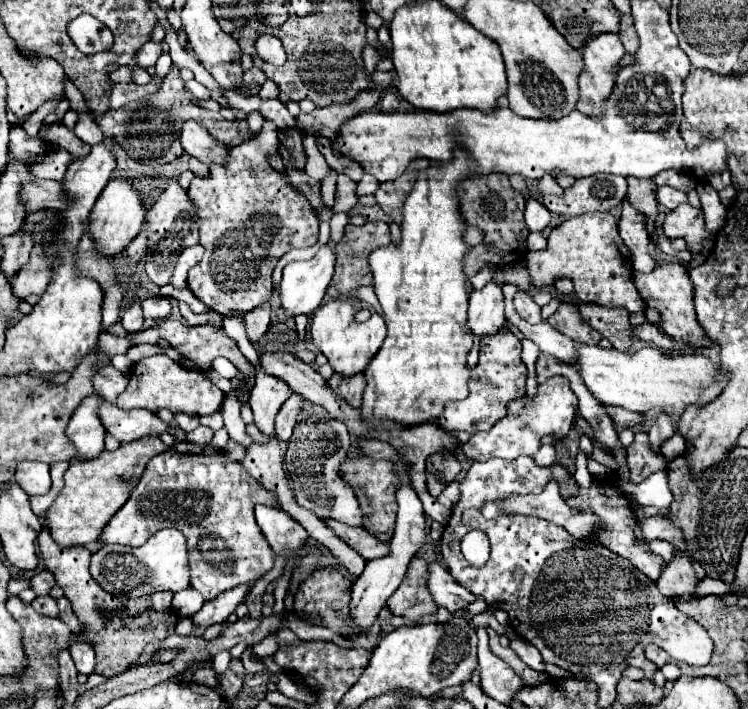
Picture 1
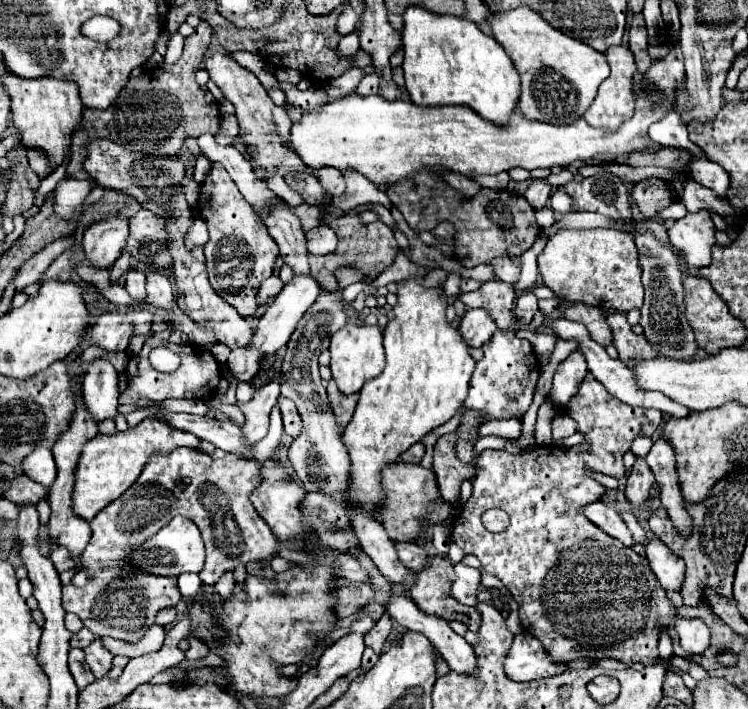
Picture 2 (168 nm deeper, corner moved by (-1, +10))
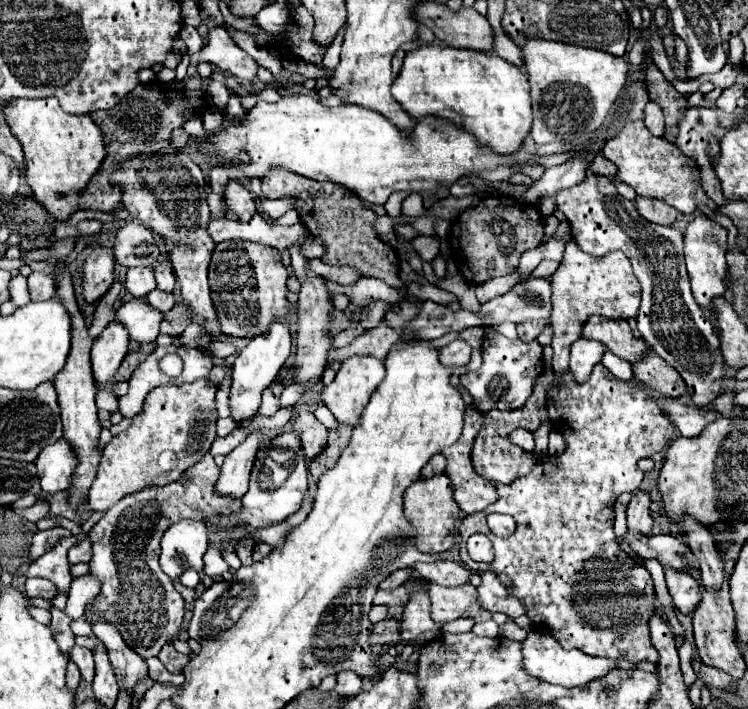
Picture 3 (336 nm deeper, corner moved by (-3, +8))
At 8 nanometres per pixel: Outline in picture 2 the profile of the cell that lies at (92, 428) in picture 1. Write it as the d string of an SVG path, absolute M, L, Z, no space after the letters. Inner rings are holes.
M93 360L81 386L85 410L97 424L117 414L117 372L107 360Z

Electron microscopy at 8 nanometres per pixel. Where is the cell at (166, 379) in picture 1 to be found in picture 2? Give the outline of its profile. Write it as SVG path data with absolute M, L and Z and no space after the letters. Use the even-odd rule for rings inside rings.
M151 338L149 342L143 344L141 352L129 358L127 364L127 376L129 376L129 384L127 390L119 396L119 404L135 404L137 400L153 400L153 402L163 402L167 398L187 398L187 400L209 400L215 396L215 390L221 382L221 368L219 362L213 358L211 352L203 352L205 348L197 348L193 344L185 344L185 346L177 346L167 342L167 348L173 350L179 358L181 358L181 366L175 372L163 374L157 372L151 364L149 364L149 352L161 342L157 342L155 338Z

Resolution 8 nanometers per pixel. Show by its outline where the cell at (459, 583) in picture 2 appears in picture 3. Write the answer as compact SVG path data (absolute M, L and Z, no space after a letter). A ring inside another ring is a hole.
M483 572L481 574L481 586L479 590L479 602L485 610L489 612L505 612L509 618L519 618L525 614L523 602L515 596L511 596L511 592L507 590L505 584L501 584L501 580L493 574L493 572Z

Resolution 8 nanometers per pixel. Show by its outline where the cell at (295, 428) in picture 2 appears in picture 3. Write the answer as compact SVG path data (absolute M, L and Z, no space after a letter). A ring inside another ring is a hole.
M303 410L295 420L293 420L293 428L301 434L301 442L303 442L303 450L305 456L309 460L313 460L319 452L323 452L323 448L327 446L327 436L329 430L307 410Z

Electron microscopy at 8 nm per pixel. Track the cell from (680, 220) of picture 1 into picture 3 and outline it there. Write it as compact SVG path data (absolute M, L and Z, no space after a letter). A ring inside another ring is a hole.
M705 214L697 216L685 230L685 262L687 262L695 300L705 310L713 310L713 300L723 296L727 290L725 254L727 254L727 230L721 224L709 220Z

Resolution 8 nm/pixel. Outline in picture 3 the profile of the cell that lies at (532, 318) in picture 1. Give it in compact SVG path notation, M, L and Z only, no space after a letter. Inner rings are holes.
M533 320L533 322L523 322L517 326L517 334L523 342L533 342L545 326L549 323L548 320Z

